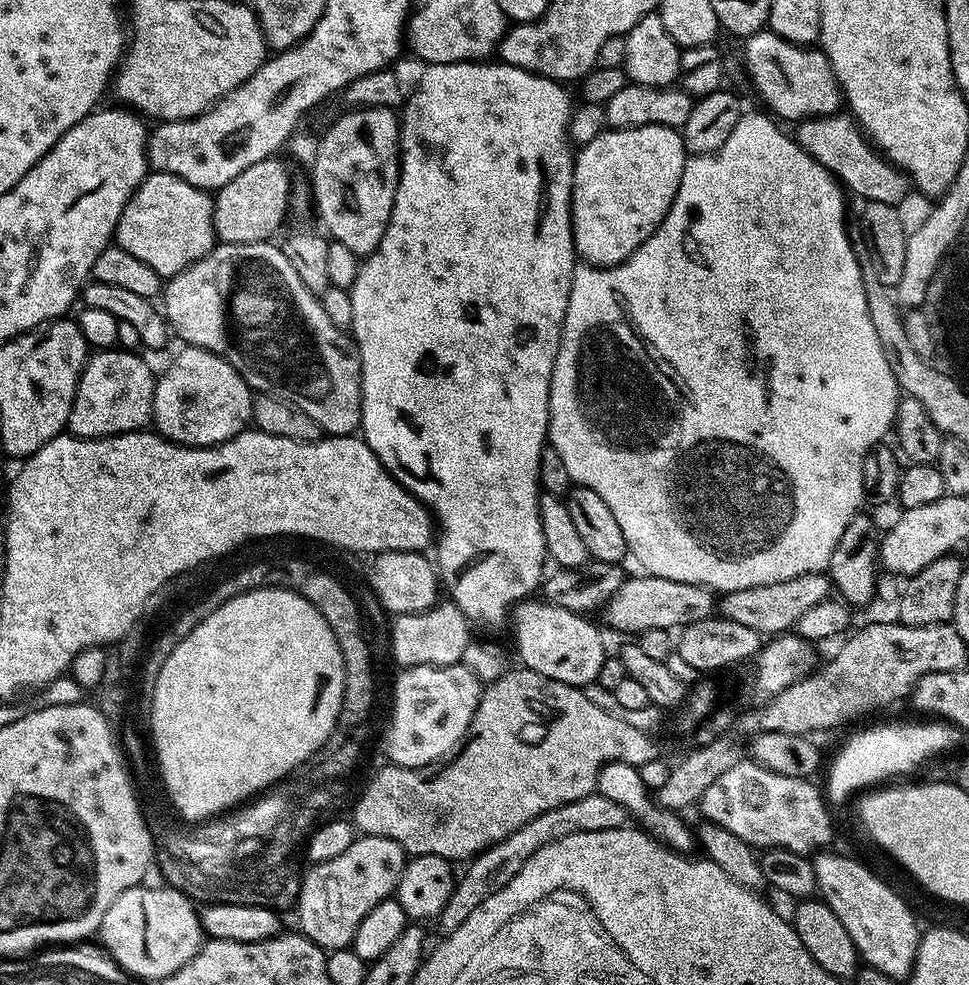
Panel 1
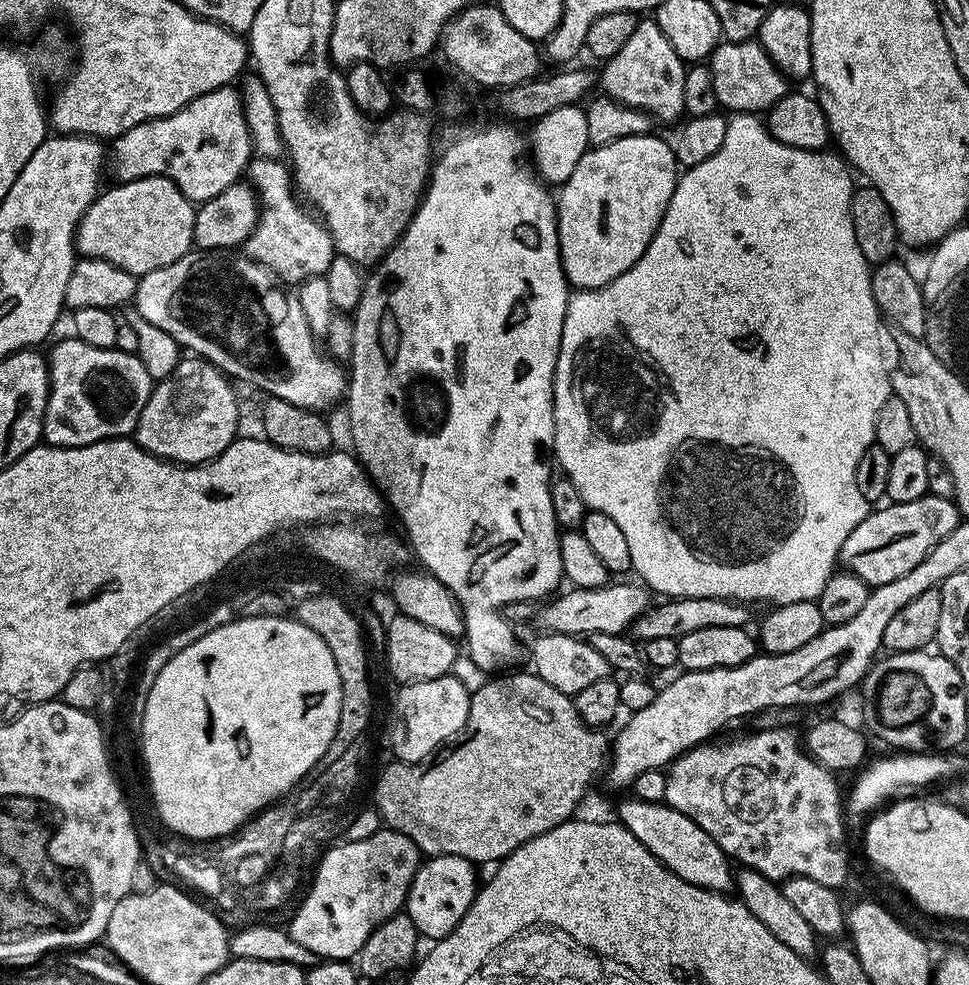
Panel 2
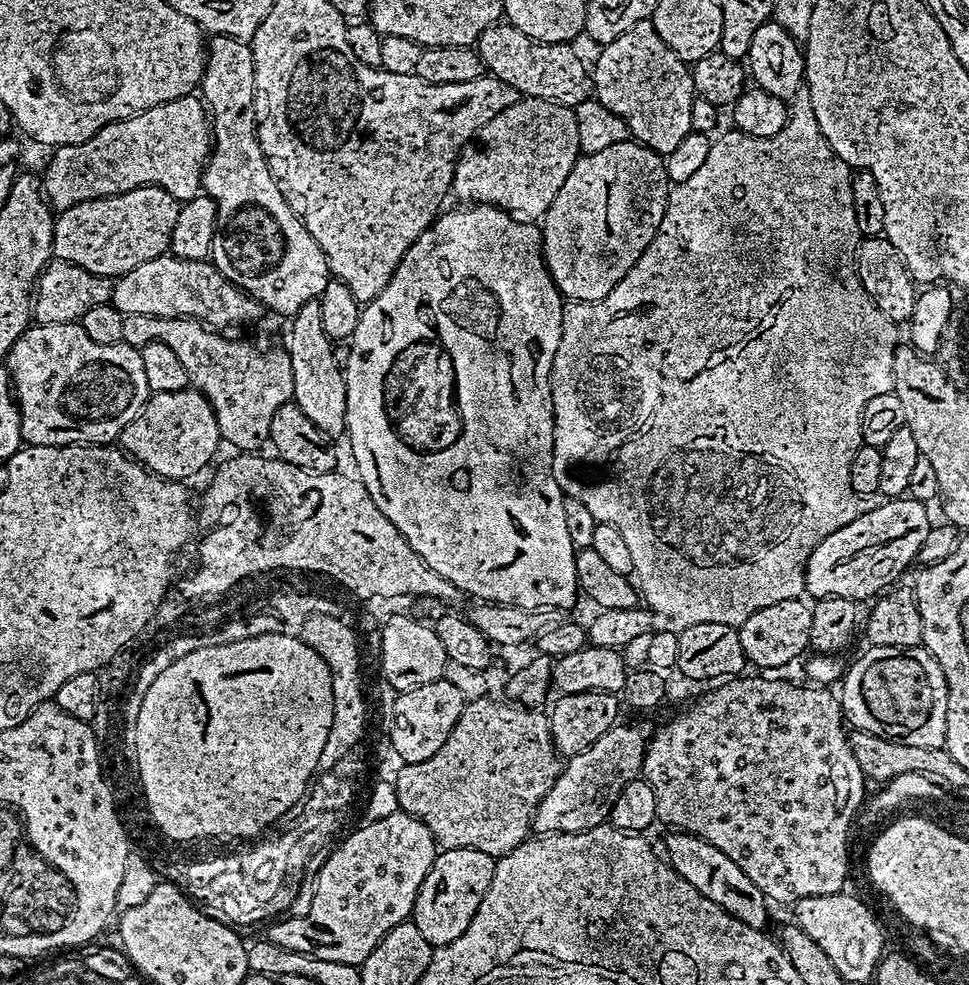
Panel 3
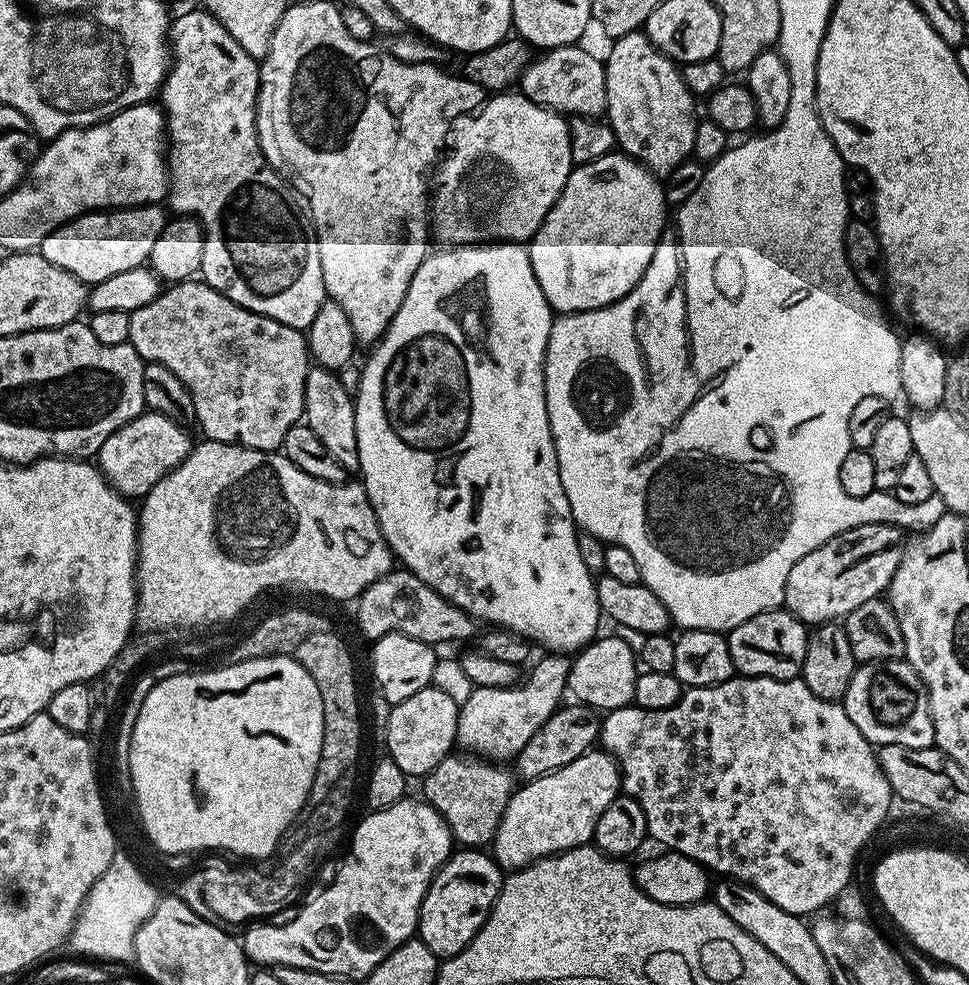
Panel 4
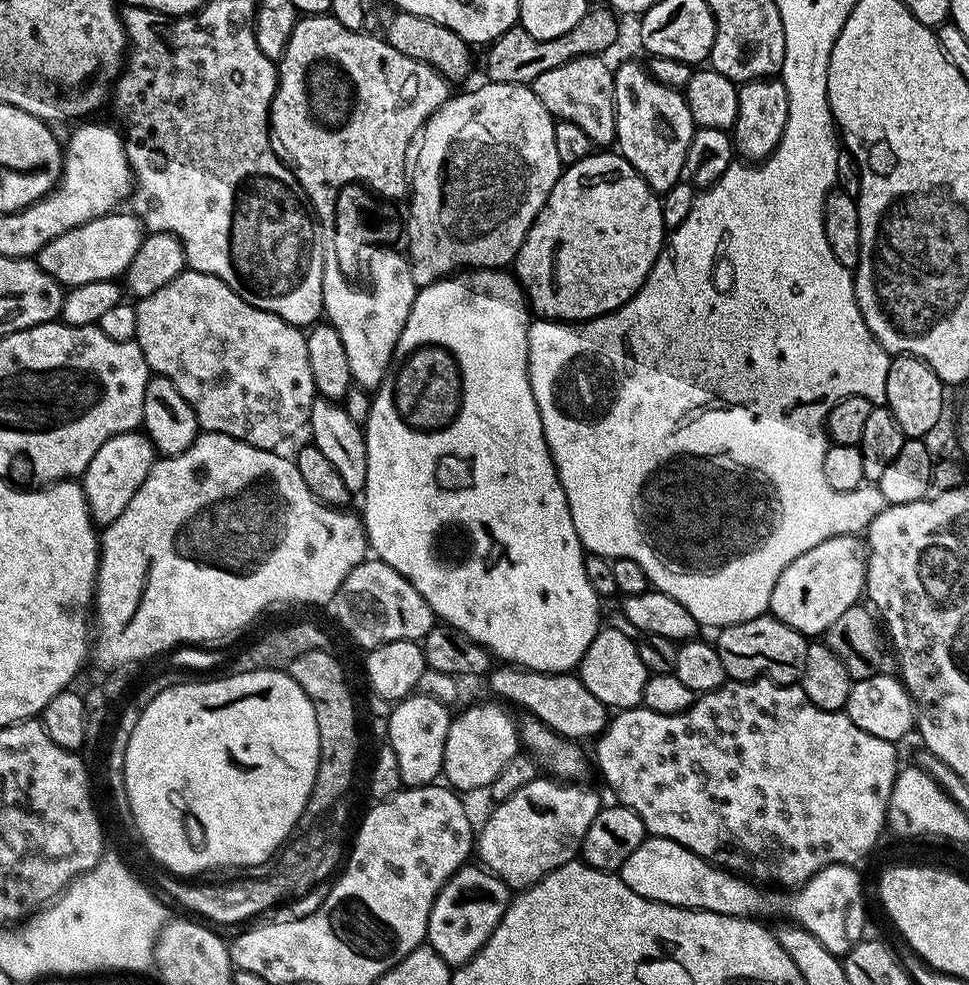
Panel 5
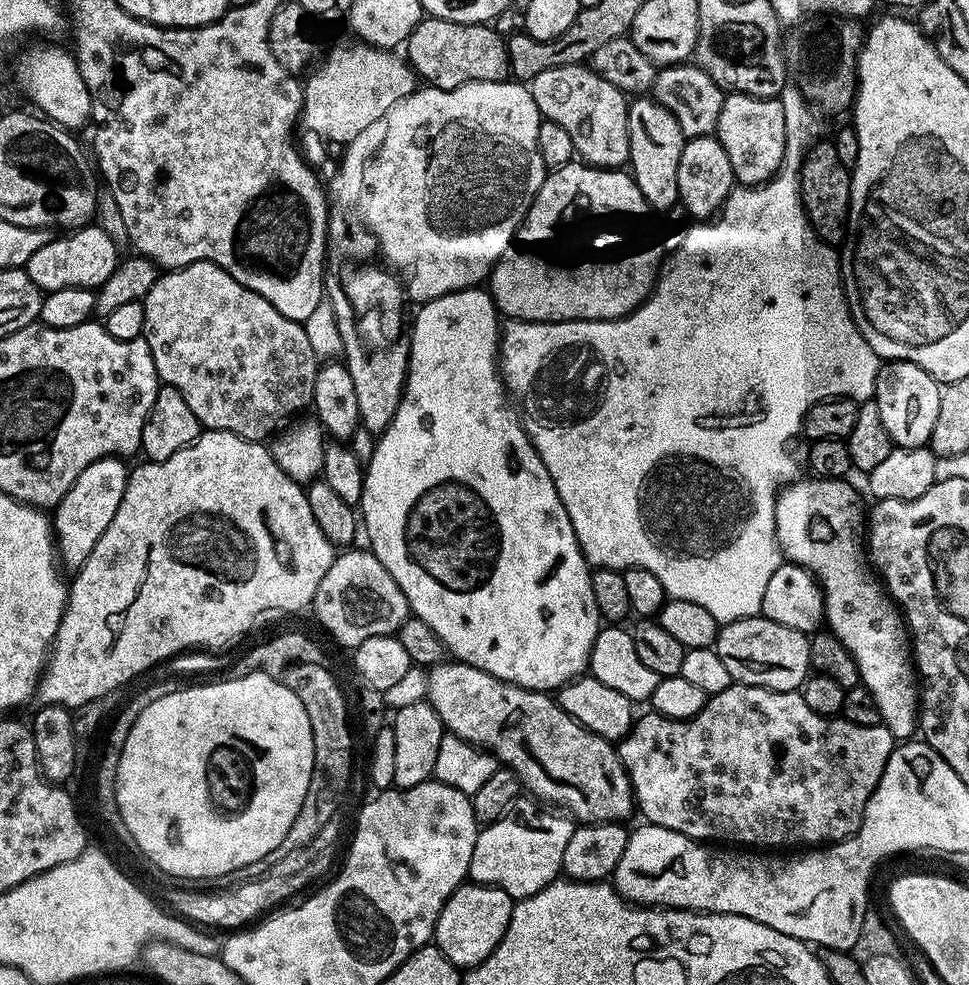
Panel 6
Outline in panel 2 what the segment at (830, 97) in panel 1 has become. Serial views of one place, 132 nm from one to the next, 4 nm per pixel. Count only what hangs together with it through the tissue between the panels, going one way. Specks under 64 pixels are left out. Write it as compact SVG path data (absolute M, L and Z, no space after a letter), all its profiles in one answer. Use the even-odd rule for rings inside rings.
M759 39L721 42L712 51L706 63L710 70L710 78L714 82L714 94L718 98L720 108L729 113L767 113L768 109L773 108L790 91L789 81L774 66Z

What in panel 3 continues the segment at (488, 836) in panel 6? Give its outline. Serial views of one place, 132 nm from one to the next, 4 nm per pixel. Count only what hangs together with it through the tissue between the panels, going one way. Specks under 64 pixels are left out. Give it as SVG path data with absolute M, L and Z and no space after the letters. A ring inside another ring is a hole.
M617 722L590 750L567 757L560 769L560 776L550 786L550 794L538 802L538 810L532 819L532 832L581 832L608 820L618 794L626 782L637 779L644 766L646 736L625 722Z

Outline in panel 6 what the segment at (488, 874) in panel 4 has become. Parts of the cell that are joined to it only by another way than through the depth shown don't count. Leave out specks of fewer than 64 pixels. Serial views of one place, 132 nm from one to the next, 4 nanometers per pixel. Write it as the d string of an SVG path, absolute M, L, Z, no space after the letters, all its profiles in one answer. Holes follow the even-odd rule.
M475 882L461 884L454 894L450 894L446 906L442 906L434 933L436 947L457 969L475 968L495 950L498 942L502 942L510 926L513 903L514 897L501 888Z

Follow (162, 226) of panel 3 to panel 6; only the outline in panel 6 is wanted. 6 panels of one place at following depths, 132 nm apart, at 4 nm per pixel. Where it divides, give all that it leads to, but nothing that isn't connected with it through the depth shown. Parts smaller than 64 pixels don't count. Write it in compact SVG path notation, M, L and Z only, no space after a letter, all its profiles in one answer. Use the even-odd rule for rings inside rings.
M85 226L60 234L57 238L49 238L42 250L30 254L26 271L30 282L38 286L41 293L47 294L54 290L66 290L66 286L82 286L83 288L98 289L114 274L118 263L116 244L112 236L104 228Z

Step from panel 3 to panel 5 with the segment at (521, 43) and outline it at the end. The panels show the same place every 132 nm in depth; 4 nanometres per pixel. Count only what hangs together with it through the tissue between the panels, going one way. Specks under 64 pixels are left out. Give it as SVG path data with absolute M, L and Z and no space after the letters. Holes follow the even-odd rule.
M599 55L579 56L562 66L554 66L554 70L546 70L546 74L538 74L530 87L556 120L574 122L574 126L582 126L582 130L586 130L593 145L608 146L616 138L616 107L612 89L614 72L600 60L603 59Z

